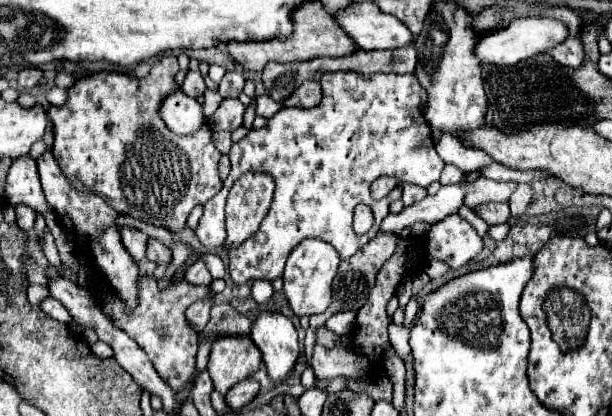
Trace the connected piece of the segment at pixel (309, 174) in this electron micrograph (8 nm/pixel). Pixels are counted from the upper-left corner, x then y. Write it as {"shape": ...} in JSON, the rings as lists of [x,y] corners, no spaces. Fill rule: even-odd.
{"shape":[[[326,72],[320,78],[322,84],[322,102],[310,110],[300,108],[280,108],[264,128],[250,130],[240,142],[232,144],[230,160],[232,170],[224,182],[224,188],[204,204],[204,214],[200,218],[196,236],[198,240],[208,248],[220,248],[226,238],[226,226],[224,226],[224,204],[226,196],[234,184],[234,180],[248,170],[266,170],[274,176],[276,192],[274,200],[270,204],[268,214],[264,216],[262,224],[258,226],[258,232],[250,236],[250,240],[244,240],[238,248],[230,250],[230,278],[236,284],[244,284],[256,278],[262,280],[274,280],[282,276],[286,258],[290,252],[306,238],[318,238],[328,244],[332,244],[342,260],[348,260],[354,256],[366,242],[370,242],[380,228],[380,222],[388,214],[388,206],[394,200],[400,200],[402,190],[392,190],[386,198],[374,200],[370,194],[370,184],[380,176],[392,176],[402,182],[410,182],[422,188],[428,188],[432,182],[440,180],[444,160],[434,150],[434,140],[430,134],[430,126],[424,120],[422,108],[426,106],[426,90],[418,84],[418,78],[414,74],[374,74],[372,78],[364,80],[356,72]],[[358,204],[370,206],[374,214],[374,226],[366,234],[358,234],[352,230],[352,216],[354,208]]]}

